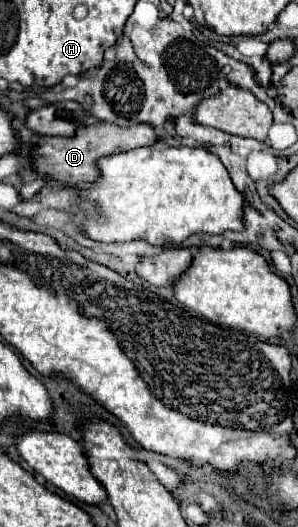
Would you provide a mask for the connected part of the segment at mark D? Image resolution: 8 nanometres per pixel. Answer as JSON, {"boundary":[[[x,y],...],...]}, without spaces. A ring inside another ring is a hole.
{"boundary":[[[89,123],[85,127],[79,127],[75,137],[45,137],[37,151],[35,151],[35,167],[39,173],[59,181],[59,183],[71,183],[71,185],[89,185],[99,179],[99,167],[97,161],[101,157],[123,153],[135,147],[155,145],[157,133],[147,123],[137,123],[131,127],[119,127],[111,123]]]}

